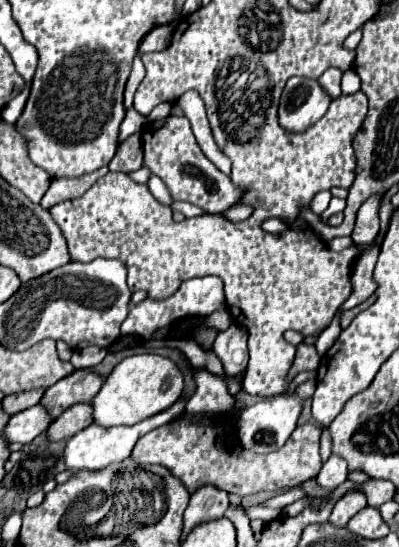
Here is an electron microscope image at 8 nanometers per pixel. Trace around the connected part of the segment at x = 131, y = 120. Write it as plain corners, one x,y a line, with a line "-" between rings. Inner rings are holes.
130,107
130,109
126,111
126,117
124,117
122,125
120,125
118,136
119,143
123,142
126,137
130,137
130,129
142,129
144,123
146,123
146,117
140,115
134,107

